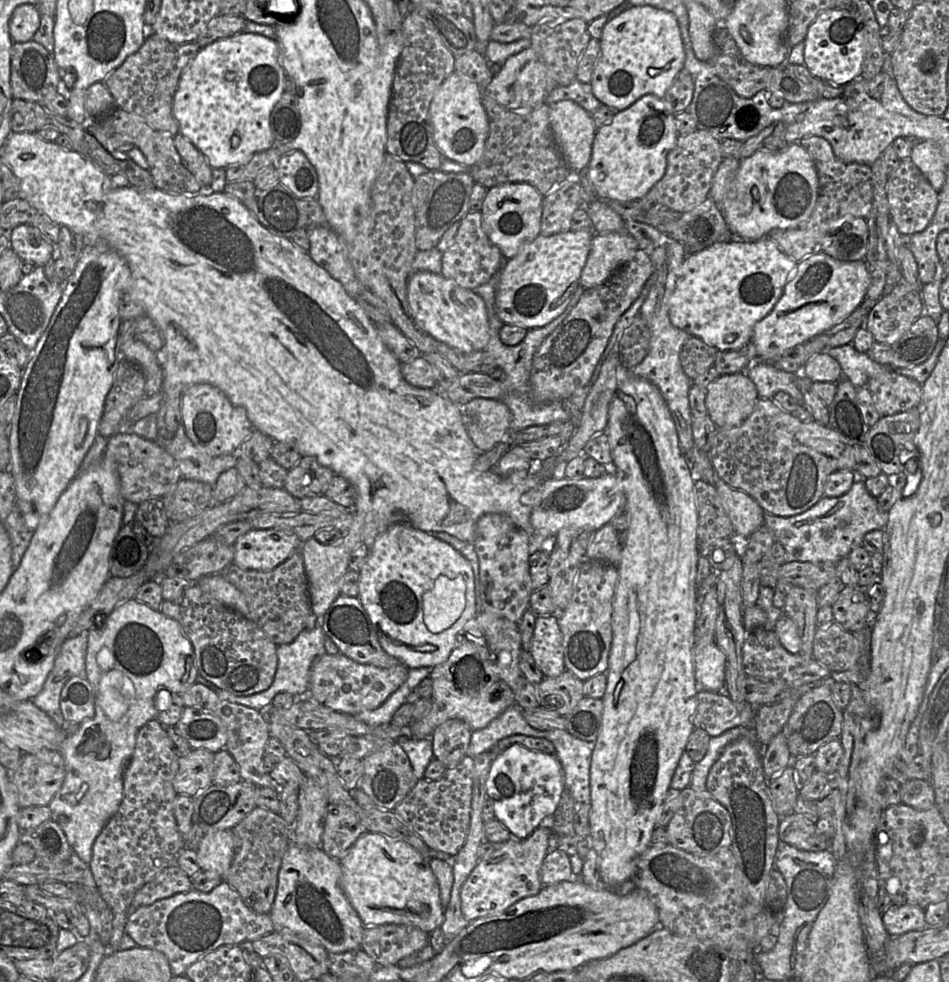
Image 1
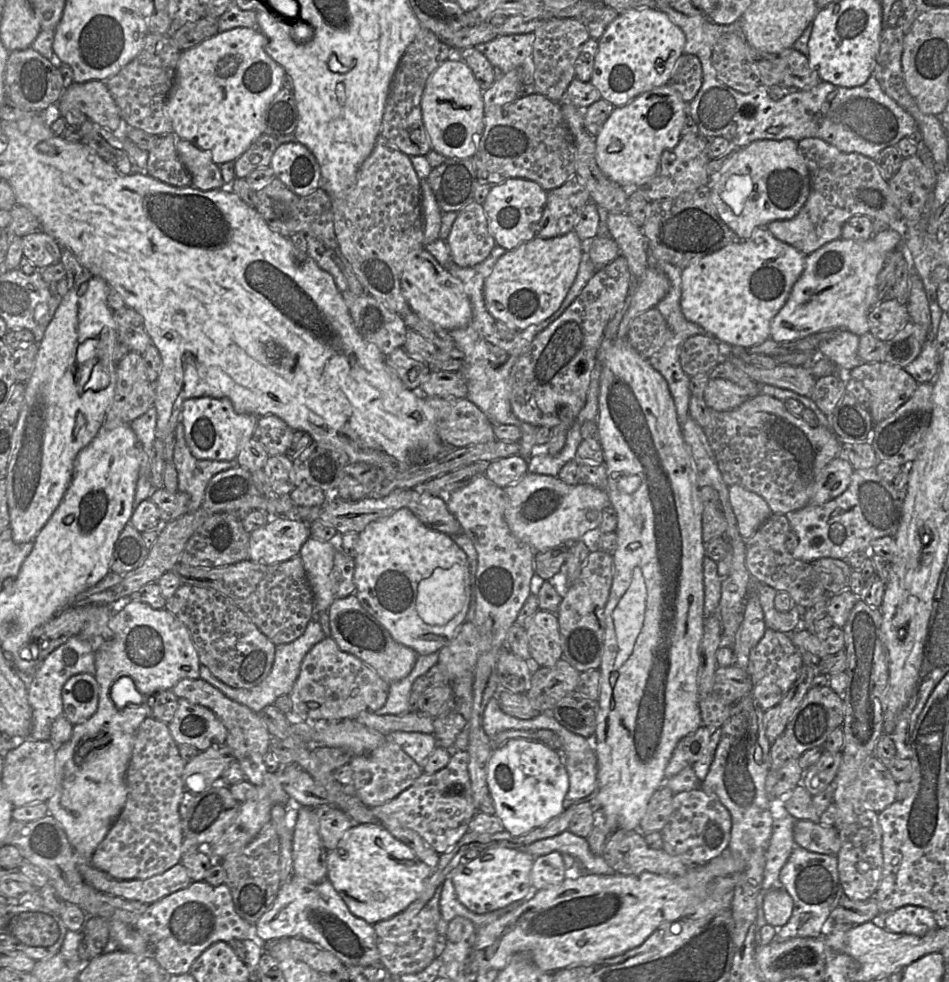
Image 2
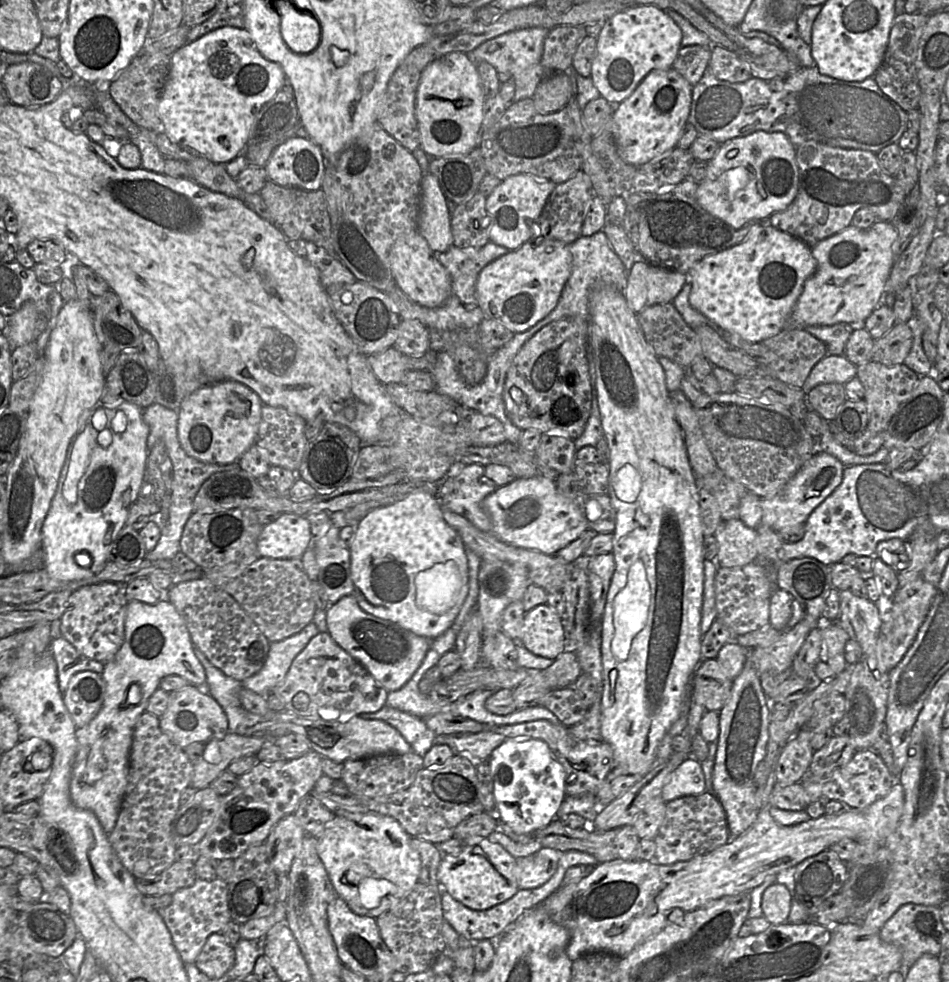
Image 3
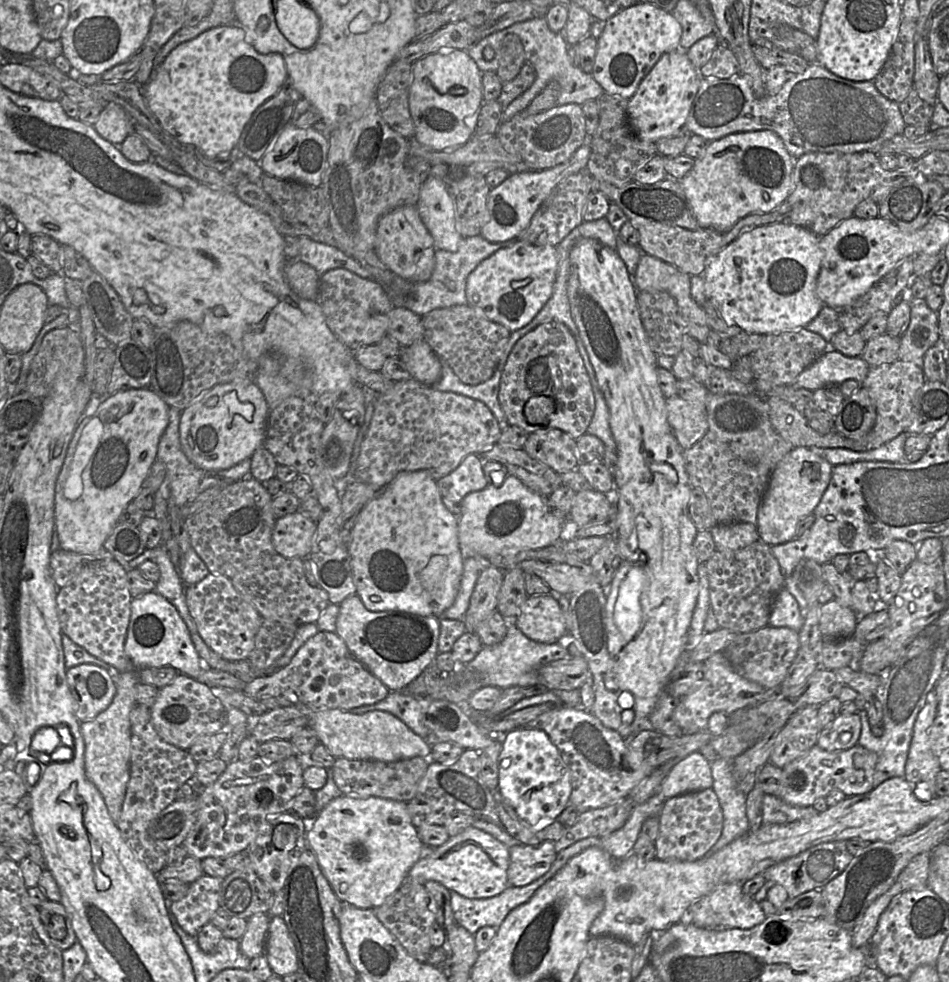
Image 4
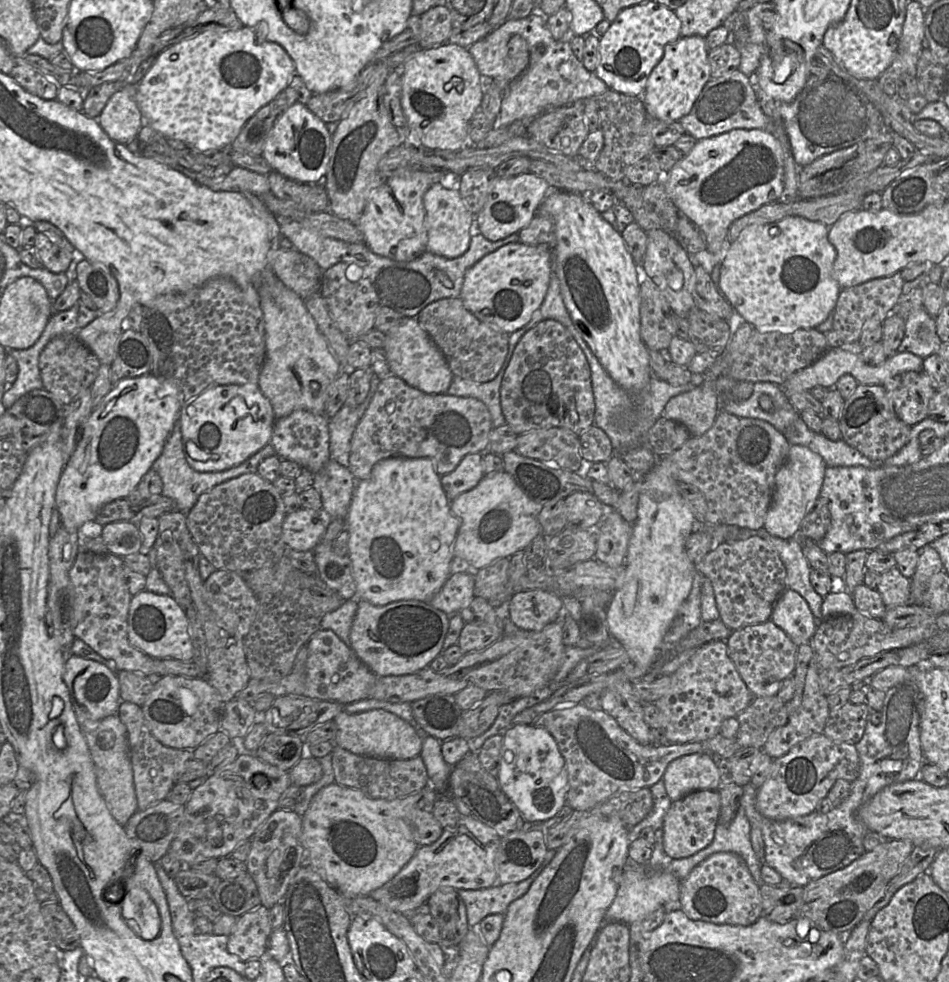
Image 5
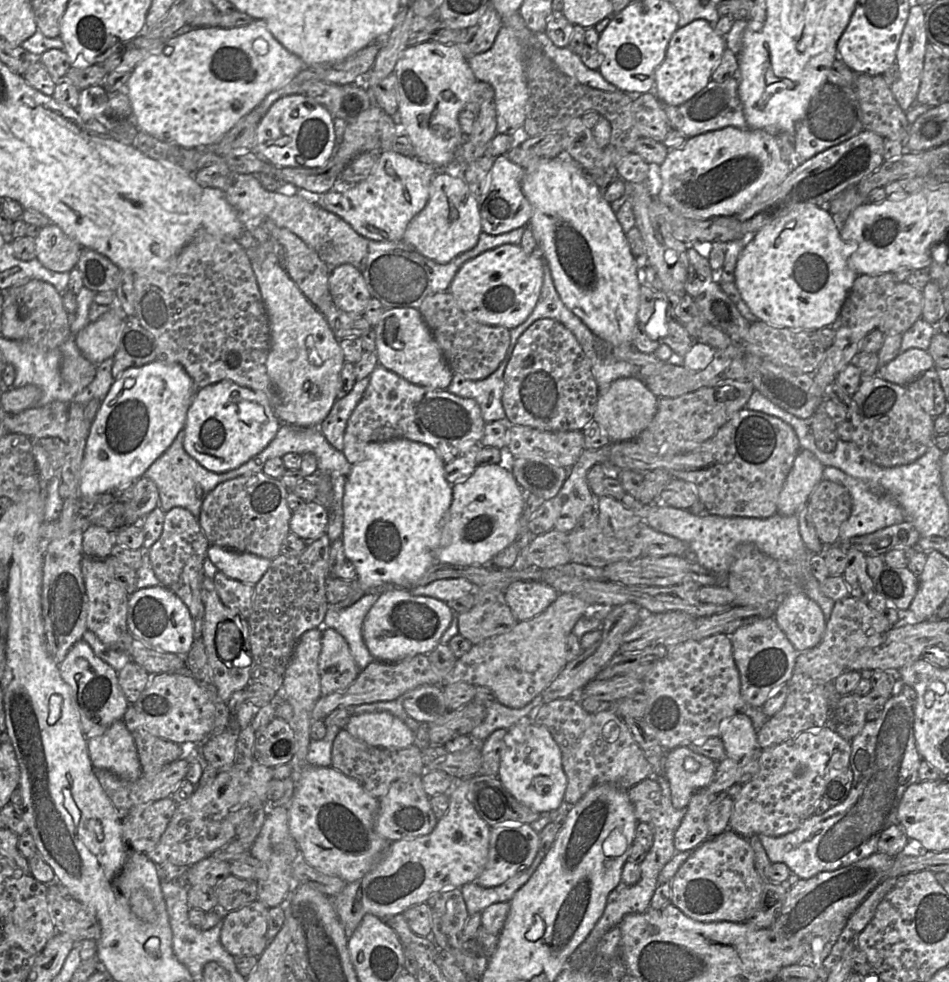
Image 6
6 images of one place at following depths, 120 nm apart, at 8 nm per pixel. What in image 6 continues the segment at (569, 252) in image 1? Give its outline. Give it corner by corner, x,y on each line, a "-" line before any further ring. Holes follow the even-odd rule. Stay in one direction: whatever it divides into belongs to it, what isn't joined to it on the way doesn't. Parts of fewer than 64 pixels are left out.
503,244
465,262
448,291
471,319
511,330
522,324
535,308
543,284
545,261
527,254
520,245

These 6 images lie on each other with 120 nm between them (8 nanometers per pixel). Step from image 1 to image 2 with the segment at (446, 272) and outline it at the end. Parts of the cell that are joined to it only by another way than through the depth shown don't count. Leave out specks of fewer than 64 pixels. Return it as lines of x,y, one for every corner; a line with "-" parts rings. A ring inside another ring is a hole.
473,200
458,212
446,243
450,260
460,267
475,266
489,256
496,242
481,204

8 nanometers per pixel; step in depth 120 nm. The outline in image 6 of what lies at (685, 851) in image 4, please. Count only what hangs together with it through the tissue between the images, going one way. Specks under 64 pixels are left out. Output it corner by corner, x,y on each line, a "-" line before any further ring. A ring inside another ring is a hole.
699,790
693,794
674,835
674,846
677,852
695,850
709,838
706,815
716,795
706,790

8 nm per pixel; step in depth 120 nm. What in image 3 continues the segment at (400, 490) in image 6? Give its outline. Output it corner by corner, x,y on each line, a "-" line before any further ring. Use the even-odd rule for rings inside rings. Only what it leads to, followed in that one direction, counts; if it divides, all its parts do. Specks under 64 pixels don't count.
427,491
413,492
399,501
369,511
357,522
356,534
349,547
353,595
365,612
432,640
452,627
467,597
466,548
458,532
444,520
443,506
437,495

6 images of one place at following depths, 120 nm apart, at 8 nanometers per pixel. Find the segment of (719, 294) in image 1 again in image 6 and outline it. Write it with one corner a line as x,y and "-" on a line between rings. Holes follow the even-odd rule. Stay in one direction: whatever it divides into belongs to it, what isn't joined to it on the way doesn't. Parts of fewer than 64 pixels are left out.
798,204
787,214
761,228
741,252
735,267
737,289
751,312
771,326
794,331
831,326
859,276
849,268
849,246
840,236
832,214
815,204

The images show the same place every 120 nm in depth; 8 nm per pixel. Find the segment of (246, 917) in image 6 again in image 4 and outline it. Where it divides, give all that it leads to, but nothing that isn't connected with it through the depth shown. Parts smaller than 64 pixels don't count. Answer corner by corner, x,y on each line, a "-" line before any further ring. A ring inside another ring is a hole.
257,913
247,919
247,927
240,938
241,952
250,958
264,954
271,916
269,913

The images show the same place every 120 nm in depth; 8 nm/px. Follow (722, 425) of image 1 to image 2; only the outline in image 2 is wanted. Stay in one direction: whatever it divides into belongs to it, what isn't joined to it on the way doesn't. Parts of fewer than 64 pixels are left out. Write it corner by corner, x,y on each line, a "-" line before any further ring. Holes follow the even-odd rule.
715,378
709,379
703,398
709,408
716,411
729,411
745,402
749,395
735,383

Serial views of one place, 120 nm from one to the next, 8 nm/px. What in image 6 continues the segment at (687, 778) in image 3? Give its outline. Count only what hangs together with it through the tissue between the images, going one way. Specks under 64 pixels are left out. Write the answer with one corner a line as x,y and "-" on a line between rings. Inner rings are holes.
679,746
667,752
663,776
670,785
672,805
678,810
685,809
693,794
705,789
710,784
715,775
716,767
715,761
695,753
688,746

